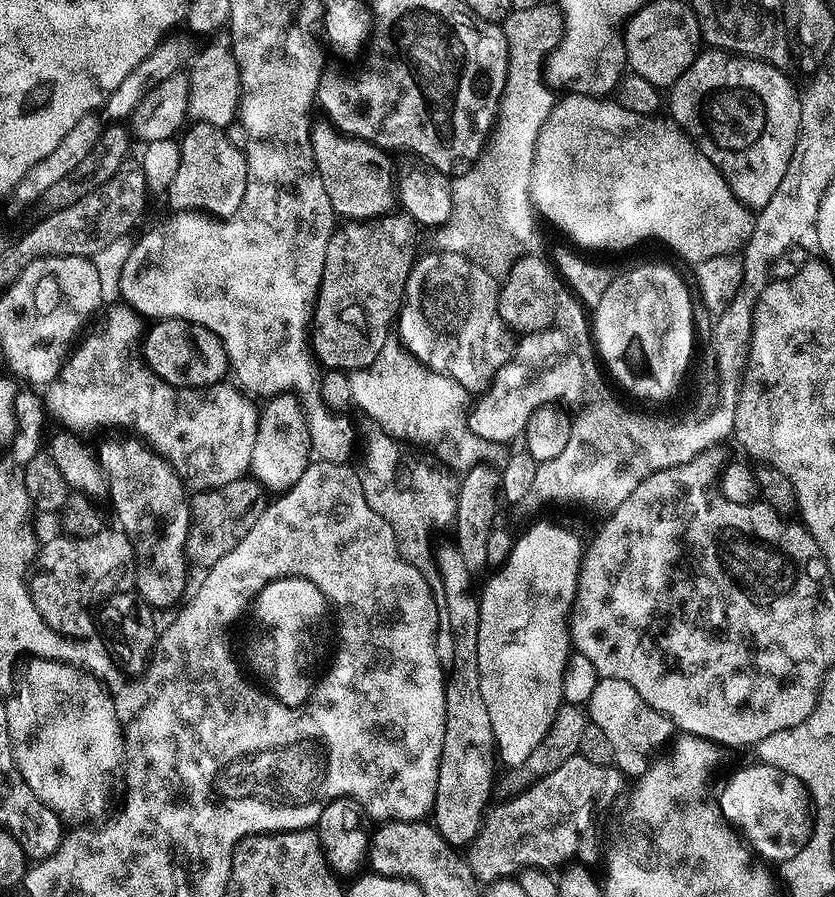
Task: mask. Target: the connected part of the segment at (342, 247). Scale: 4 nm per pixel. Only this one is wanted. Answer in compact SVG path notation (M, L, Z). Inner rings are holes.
M399 214L389 215L379 222L348 222L343 226L344 232L341 230L333 231L330 242L326 246L326 266L322 266L322 282L320 283L320 292L316 296L316 307L312 309L312 318L310 321L310 352L318 361L319 367L324 370L335 370L338 372L353 373L357 368L365 368L370 366L378 358L378 354L390 342L388 331L393 331L394 325L398 320L400 305L404 303L404 283L410 274L414 263L414 255L412 256L412 231L414 225L407 215Z

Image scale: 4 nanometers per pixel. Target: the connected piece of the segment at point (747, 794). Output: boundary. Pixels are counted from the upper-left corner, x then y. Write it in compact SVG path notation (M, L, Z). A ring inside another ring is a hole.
M751 762L740 768L720 788L720 813L761 861L794 858L812 837L810 798L799 778L769 764ZM764 859L764 860L763 860Z

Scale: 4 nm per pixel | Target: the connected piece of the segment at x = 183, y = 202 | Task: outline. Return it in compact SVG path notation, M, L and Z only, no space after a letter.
M199 122L191 126L193 128L189 127L178 140L178 170L166 193L168 204L176 214L199 213L212 218L230 217L240 209L246 194L248 163L244 161L244 153L224 137L225 133L221 129Z

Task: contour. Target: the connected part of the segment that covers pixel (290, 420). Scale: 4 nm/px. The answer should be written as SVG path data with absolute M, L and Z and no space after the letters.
M285 394L263 401L256 418L254 454L250 454L250 472L265 489L287 490L302 478L312 456L310 434L306 430L306 418L295 396Z

